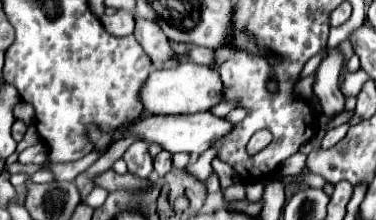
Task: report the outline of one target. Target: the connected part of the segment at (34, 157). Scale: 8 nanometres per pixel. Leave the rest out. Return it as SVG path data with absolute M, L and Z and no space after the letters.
M37 143L37 145L31 145L31 147L23 149L19 153L19 159L17 159L17 163L21 163L21 165L29 165L29 163L41 165L45 161L47 161L47 147L45 147L45 143Z

